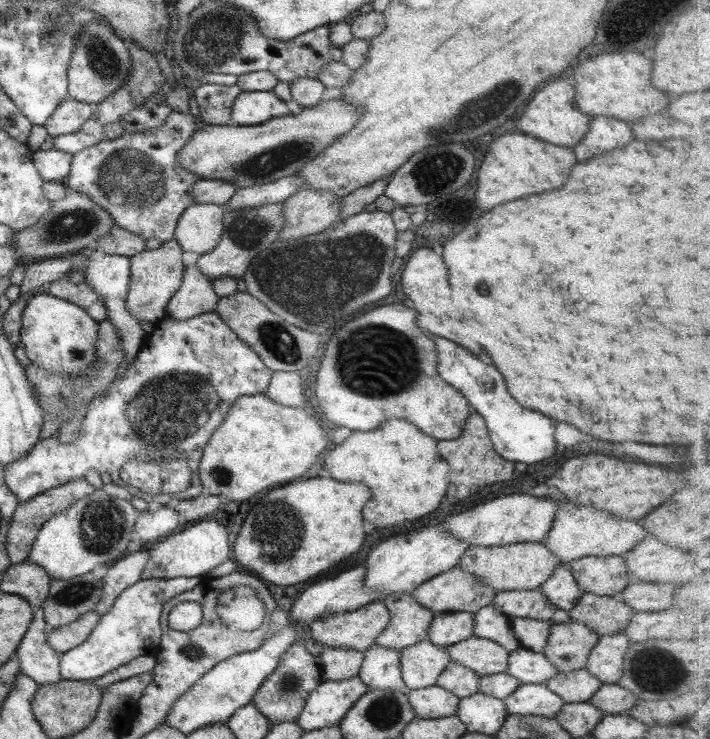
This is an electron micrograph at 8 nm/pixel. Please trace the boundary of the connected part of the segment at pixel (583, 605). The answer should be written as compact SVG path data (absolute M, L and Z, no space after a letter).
M585 592L568 610L569 620L584 624L599 637L622 632L635 613L618 596L606 597Z

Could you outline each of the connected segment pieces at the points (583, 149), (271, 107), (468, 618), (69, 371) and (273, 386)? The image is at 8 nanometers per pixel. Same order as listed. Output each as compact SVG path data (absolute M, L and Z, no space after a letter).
M605 115L591 116L589 129L581 142L573 146L573 154L579 162L597 156L599 152L611 150L615 146L625 146L631 140L628 123Z
M272 91L241 92L231 105L230 122L236 126L255 126L270 118L284 117L289 108Z
M435 613L428 628L428 642L441 647L449 647L474 636L472 613Z
M35 294L27 300L21 313L20 342L31 364L48 374L78 376L90 366L95 357L95 341L99 322L95 322L81 306L53 295Z
M272 372L263 395L275 403L287 406L301 406L306 401L301 394L301 380L297 372Z

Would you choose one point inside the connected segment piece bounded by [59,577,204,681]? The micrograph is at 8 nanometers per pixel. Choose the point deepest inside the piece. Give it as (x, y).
(130, 628)

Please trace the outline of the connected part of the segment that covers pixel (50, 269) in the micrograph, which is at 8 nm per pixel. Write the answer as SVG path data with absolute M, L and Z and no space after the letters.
M68 256L28 263L21 284L18 286L19 294L35 291L35 289L39 289L40 285L57 280L65 272L78 269L78 267L72 267L71 264L71 259Z

